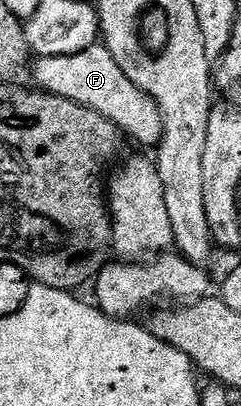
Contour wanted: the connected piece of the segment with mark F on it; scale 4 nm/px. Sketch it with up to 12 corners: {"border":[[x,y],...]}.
{"border":[[103,43],[39,58],[35,84],[140,145],[164,134],[156,100]]}

